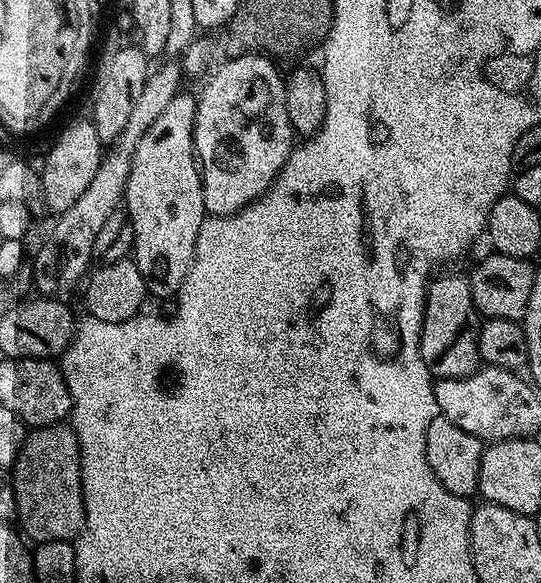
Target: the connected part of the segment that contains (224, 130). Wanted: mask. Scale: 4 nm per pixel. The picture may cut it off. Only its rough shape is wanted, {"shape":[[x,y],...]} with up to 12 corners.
{"shape":[[252,52],[208,75],[193,125],[213,216],[295,148],[286,79]]}

